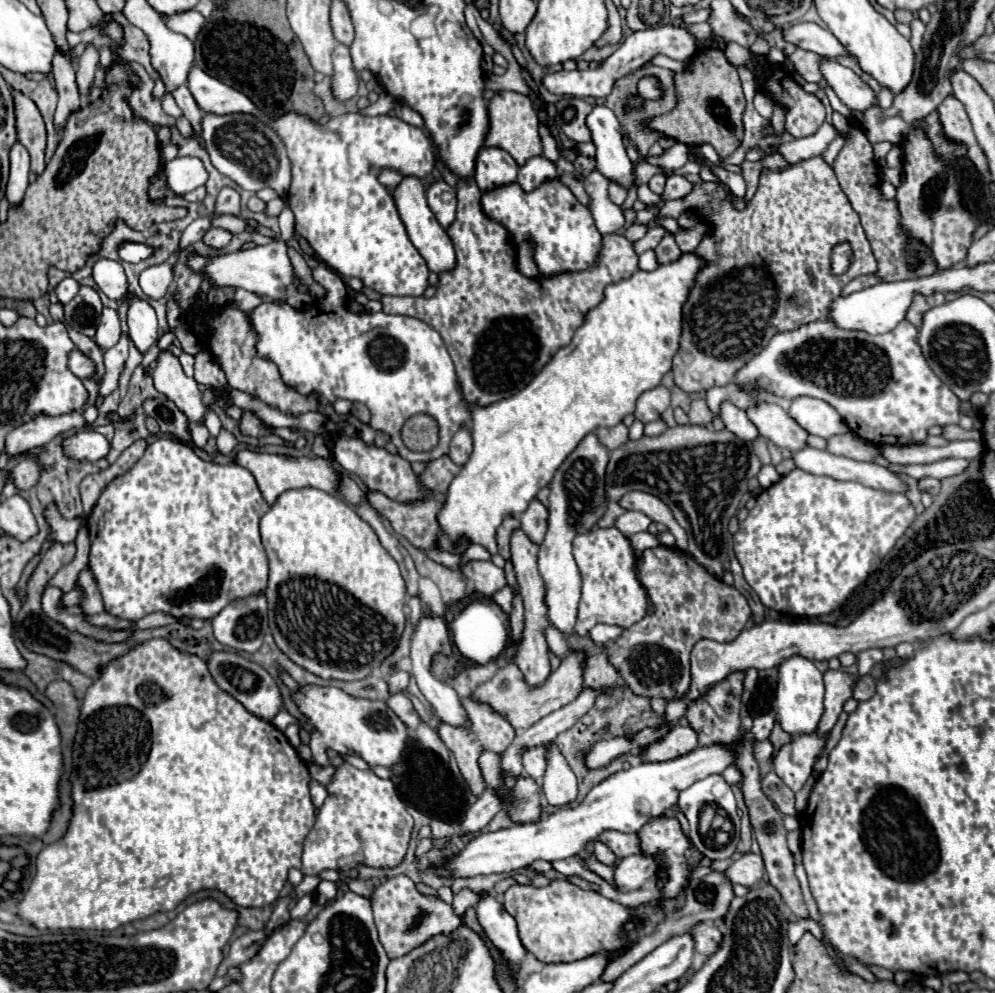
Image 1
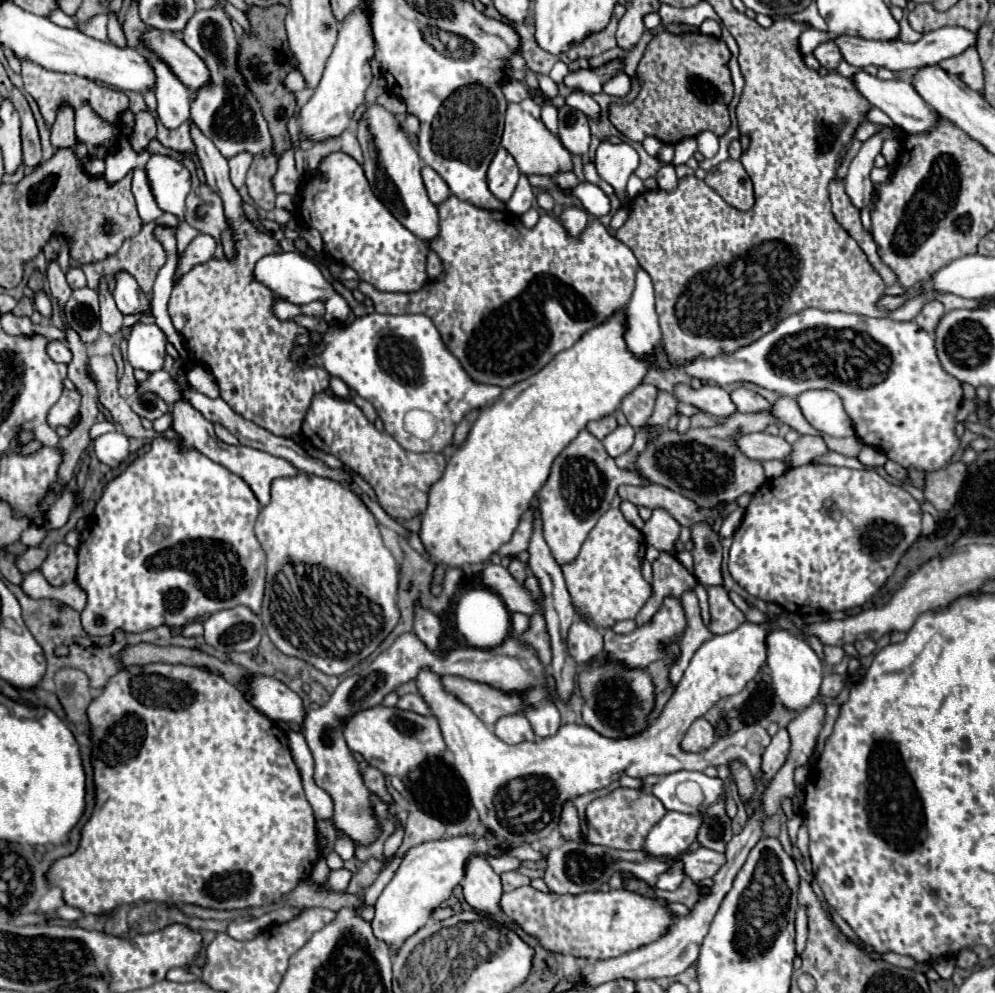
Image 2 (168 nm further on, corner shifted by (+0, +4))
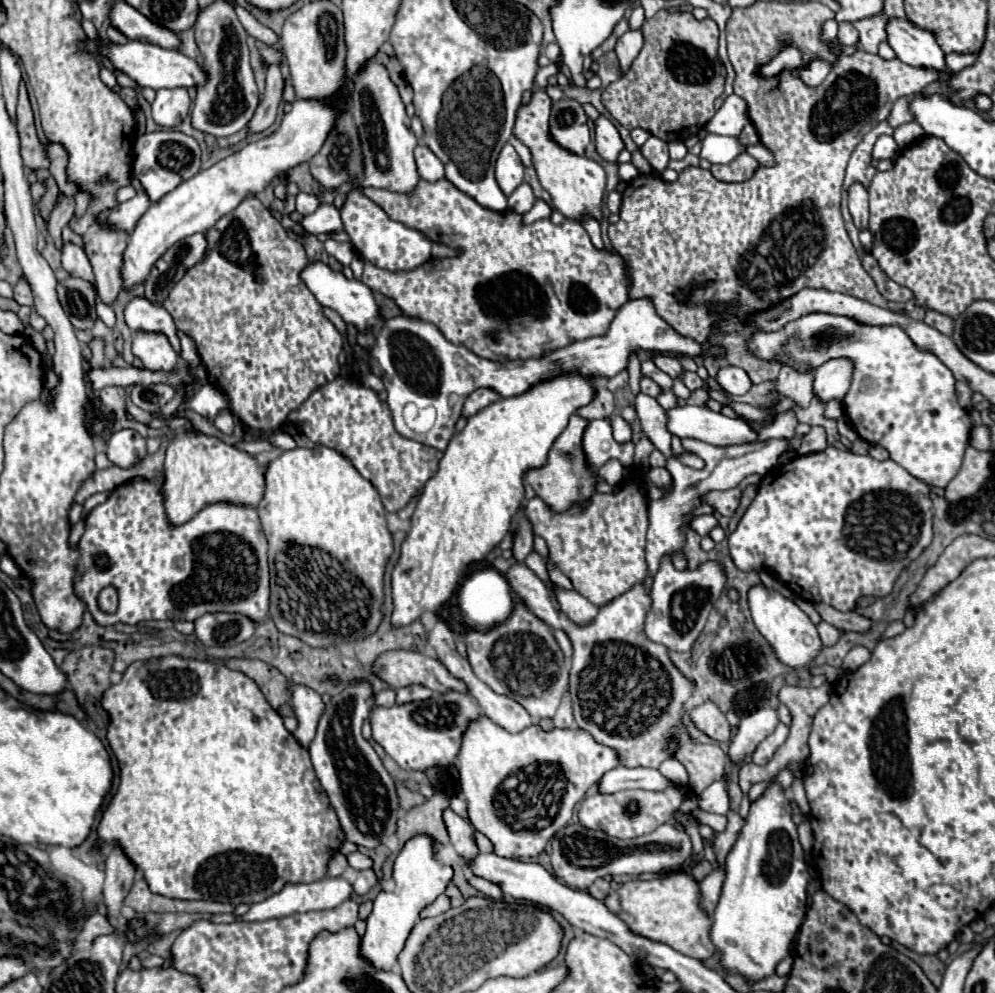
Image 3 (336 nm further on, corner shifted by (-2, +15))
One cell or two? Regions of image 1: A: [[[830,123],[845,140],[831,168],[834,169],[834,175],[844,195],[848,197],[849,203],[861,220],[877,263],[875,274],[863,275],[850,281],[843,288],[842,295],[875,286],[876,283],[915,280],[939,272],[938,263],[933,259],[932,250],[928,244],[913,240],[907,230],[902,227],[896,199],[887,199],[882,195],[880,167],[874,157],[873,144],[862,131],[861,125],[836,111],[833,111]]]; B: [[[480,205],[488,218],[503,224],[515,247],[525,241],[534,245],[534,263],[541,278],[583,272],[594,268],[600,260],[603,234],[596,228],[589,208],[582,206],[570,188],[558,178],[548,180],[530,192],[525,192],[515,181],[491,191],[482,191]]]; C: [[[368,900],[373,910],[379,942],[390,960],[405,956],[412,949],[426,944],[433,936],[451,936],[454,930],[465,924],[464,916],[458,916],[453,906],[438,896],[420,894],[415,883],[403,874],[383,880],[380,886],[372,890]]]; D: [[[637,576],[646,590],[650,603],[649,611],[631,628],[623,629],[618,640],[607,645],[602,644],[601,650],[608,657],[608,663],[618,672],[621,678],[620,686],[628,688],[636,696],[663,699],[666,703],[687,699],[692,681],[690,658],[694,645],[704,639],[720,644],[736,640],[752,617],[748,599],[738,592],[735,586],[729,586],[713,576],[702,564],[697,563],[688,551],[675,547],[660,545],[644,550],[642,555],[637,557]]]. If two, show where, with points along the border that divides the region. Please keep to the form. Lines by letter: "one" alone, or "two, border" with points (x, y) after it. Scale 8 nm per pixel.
A: one
B: one
C: one
D: one

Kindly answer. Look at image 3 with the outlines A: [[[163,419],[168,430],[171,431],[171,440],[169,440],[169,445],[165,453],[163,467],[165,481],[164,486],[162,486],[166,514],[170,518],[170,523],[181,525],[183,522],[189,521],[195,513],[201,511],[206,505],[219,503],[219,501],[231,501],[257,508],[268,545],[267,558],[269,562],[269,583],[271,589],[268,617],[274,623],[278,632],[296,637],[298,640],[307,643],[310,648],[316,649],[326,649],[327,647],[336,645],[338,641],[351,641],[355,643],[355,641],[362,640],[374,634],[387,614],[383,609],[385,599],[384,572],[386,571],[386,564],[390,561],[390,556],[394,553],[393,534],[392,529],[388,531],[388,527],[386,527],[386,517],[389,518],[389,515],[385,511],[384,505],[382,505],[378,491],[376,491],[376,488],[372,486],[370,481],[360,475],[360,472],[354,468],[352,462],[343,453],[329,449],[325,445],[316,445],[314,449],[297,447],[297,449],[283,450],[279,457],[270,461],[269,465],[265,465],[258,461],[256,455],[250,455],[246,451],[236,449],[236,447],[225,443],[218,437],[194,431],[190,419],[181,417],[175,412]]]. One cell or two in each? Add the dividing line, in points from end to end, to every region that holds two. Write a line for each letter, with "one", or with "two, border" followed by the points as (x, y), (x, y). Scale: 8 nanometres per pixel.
A: two, border (267, 465), (264, 476), (264, 491), (257, 504), (257, 508)

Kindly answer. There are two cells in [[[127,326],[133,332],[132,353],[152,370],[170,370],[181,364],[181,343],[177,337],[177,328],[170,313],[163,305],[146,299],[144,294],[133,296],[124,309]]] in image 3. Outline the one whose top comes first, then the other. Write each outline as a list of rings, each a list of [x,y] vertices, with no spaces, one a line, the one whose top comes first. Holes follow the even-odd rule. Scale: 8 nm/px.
[[[144,294],[133,296],[124,309],[124,318],[132,332],[160,331],[169,337],[170,344],[177,354],[181,354],[181,343],[177,337],[177,328],[170,313],[163,305],[146,299]]]
[[[134,331],[132,353],[152,370],[170,370],[181,364],[180,355],[174,351],[169,337],[160,331]]]

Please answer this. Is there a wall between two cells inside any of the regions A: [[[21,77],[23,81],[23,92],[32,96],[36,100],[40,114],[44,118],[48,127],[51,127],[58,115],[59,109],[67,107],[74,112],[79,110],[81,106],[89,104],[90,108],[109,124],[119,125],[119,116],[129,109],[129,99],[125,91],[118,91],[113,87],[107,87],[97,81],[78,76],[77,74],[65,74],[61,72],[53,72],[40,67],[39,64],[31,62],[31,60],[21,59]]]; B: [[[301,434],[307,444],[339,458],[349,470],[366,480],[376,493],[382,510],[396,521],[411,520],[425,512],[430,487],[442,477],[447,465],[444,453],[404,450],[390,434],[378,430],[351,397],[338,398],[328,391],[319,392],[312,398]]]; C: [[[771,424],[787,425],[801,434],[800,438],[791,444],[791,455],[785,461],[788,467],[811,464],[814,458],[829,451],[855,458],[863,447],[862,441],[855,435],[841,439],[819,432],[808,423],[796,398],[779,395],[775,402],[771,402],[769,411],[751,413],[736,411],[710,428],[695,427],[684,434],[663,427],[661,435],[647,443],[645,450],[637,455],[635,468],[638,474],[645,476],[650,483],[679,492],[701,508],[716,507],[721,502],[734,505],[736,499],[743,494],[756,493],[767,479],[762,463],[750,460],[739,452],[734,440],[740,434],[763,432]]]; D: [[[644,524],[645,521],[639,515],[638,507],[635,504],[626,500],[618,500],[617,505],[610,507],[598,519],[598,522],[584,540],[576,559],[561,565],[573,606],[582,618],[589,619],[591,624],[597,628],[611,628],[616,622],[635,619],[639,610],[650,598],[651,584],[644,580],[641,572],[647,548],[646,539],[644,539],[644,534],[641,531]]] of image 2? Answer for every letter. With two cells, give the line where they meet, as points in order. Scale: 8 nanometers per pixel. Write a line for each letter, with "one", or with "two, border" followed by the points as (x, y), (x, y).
A: one
B: one
C: two, border (801, 435), (819, 435), (829, 450)
D: two, border (617, 504), (622, 515), (640, 531)

